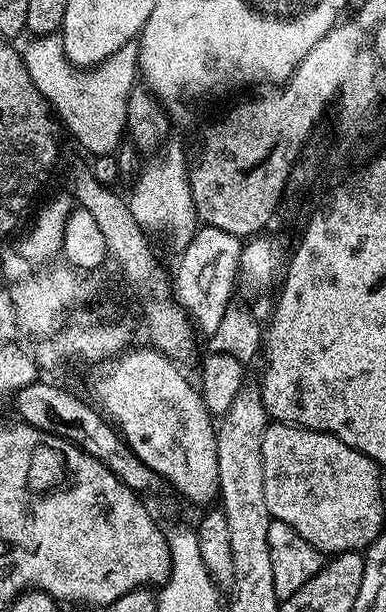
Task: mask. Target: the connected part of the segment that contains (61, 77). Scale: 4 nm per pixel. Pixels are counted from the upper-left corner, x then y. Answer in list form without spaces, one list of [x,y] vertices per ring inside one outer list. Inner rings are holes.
[[[61,34],[40,35],[29,40],[21,57],[26,63],[28,77],[46,102],[53,114],[70,130],[70,135],[91,156],[113,155],[127,134],[126,114],[128,97],[136,85],[138,70],[138,49],[133,42],[124,44],[112,57],[95,67],[76,67],[64,53]]]

